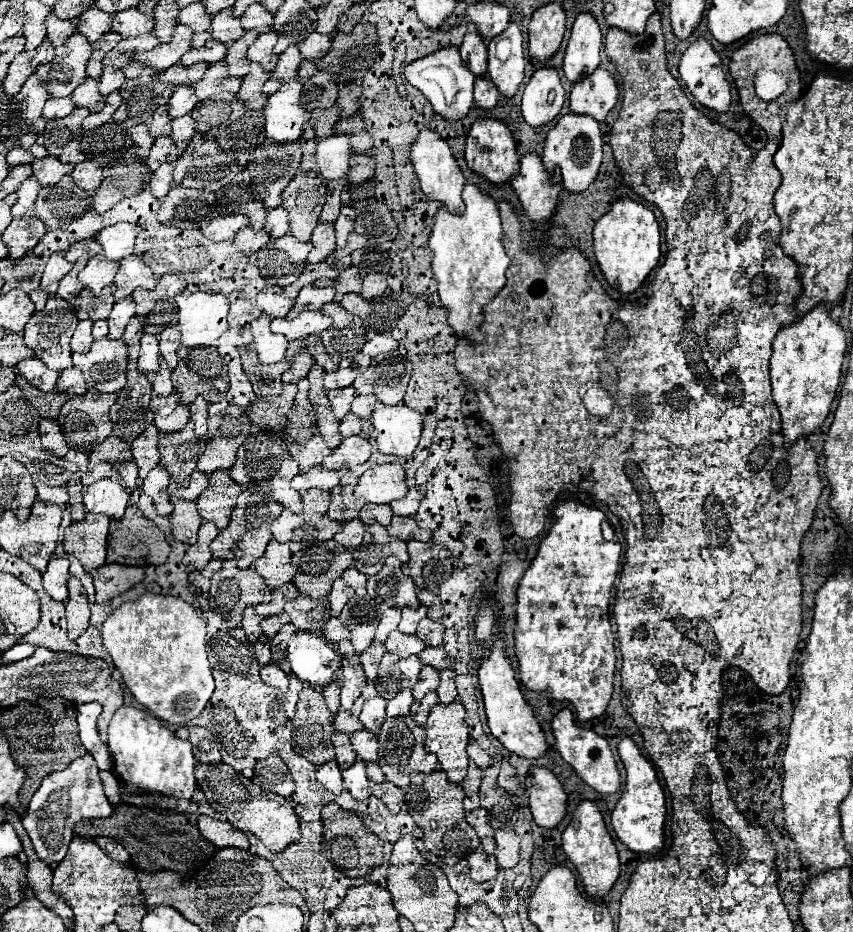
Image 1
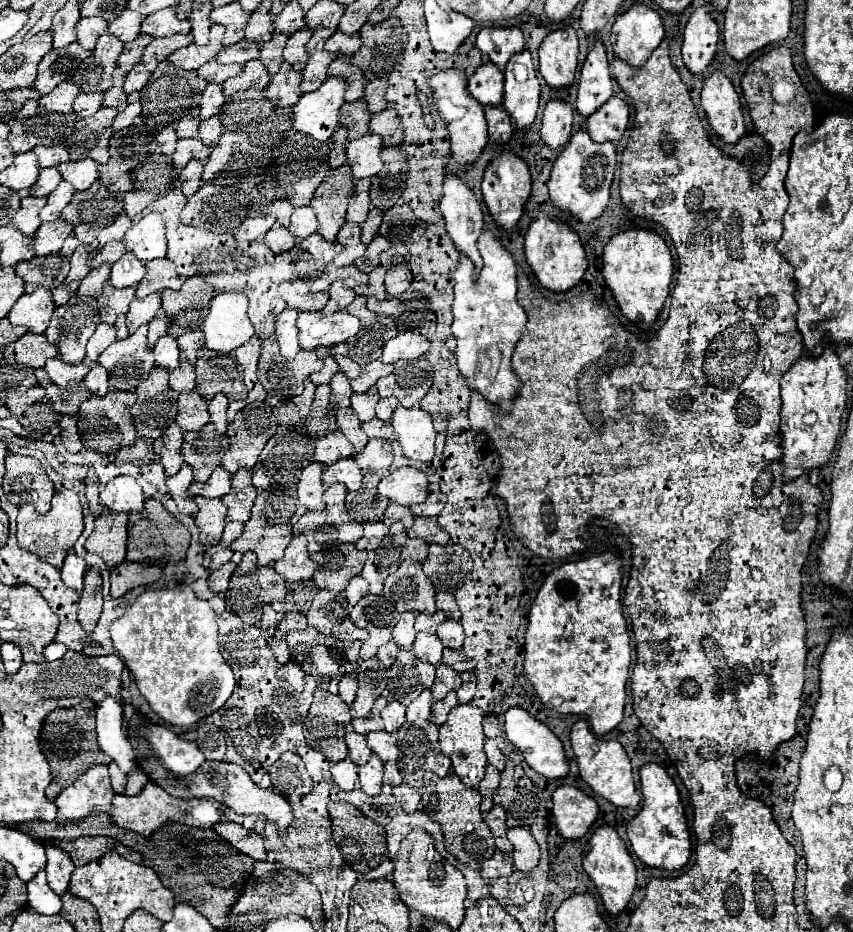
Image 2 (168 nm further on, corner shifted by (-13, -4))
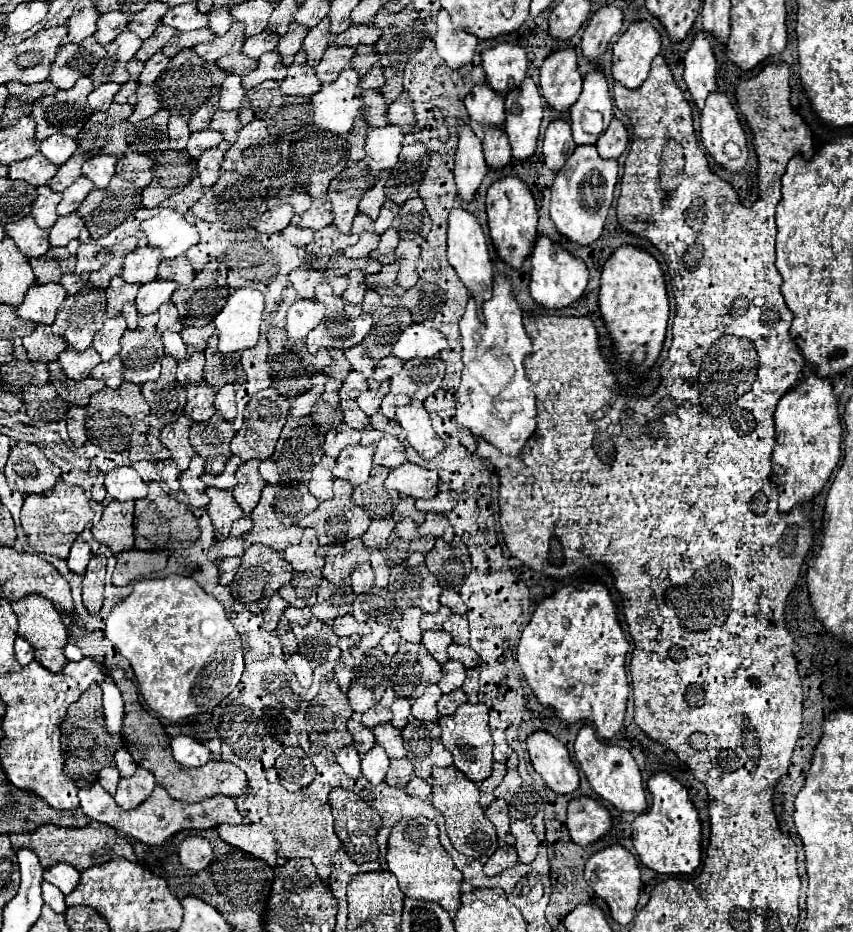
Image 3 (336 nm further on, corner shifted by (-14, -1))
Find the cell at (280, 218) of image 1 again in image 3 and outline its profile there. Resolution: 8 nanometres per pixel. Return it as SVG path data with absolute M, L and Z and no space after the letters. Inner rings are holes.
M314 199L310 209L302 213L300 227L308 229L322 229L332 223L332 211L330 211L330 201L328 199Z

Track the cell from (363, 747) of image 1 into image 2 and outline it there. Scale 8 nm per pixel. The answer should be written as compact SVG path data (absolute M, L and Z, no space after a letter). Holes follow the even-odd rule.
M369 732L367 734L367 744L383 762L397 762L399 752L397 752L397 736L389 732Z

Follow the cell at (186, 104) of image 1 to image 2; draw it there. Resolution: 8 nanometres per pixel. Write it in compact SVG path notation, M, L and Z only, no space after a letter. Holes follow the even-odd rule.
M209 84L207 90L203 92L203 98L201 98L201 118L207 120L207 118L215 116L225 102L227 102L227 98L223 96L223 86Z

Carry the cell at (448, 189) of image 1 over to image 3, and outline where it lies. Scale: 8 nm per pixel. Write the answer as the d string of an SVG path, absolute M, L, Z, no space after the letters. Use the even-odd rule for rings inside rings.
M460 207L450 211L450 225L448 225L448 261L456 269L458 277L464 281L468 287L470 295L480 303L480 299L490 299L492 297L492 261L486 245L484 231L478 223L478 219Z

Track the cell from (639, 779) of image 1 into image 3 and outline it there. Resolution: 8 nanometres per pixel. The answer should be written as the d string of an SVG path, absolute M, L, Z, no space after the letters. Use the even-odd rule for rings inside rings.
M658 771L648 779L648 791L652 795L652 805L632 821L632 843L640 861L658 873L692 873L700 865L702 833L698 811L694 809L688 791L664 771Z

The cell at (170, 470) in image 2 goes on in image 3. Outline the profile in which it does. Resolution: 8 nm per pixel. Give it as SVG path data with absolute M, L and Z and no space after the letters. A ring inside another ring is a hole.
M180 415L176 423L168 423L160 435L160 443L170 451L170 459L180 467L180 471L186 471L190 459L194 457L192 445L188 443L188 431L190 431L190 419Z

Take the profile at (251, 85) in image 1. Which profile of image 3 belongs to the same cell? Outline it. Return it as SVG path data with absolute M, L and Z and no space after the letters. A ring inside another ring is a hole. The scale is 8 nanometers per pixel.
M300 51L296 55L294 63L288 67L288 77L284 81L272 83L272 85L276 85L286 97L294 97L298 101L298 105L300 105L300 103L306 103L306 95L316 93L322 83L318 81L314 69L306 65L306 57Z

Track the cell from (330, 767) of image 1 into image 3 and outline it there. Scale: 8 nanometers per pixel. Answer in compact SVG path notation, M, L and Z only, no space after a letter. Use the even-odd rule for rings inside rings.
M350 745L350 747L344 747L336 753L336 759L338 759L338 765L344 769L344 773L352 779L356 779L360 775L360 757L358 757L358 751Z

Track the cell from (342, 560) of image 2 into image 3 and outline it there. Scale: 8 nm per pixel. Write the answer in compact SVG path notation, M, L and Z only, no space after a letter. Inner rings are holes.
M340 547L340 557L324 555L326 567L316 569L324 573L322 583L316 591L316 603L310 607L314 617L330 623L338 615L354 613L352 611L352 559L356 563L364 563L368 559L368 551L358 551L356 547Z

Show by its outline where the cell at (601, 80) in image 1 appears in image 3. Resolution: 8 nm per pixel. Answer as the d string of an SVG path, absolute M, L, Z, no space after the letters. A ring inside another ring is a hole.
M614 117L608 129L596 141L596 149L606 159L618 159L626 149L626 143L628 143L628 131L624 123L618 117Z

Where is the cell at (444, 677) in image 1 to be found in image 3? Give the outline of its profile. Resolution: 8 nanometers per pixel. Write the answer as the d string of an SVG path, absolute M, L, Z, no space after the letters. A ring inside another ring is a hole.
M466 669L466 681L462 685L462 689L466 691L466 695L476 695L478 693L478 671L476 669Z

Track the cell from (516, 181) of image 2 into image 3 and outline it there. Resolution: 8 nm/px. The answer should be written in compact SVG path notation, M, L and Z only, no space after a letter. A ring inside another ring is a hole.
M506 175L498 181L494 181L488 189L486 195L486 213L488 213L488 225L490 225L490 235L494 241L494 247L500 255L500 259L508 261L512 267L520 267L524 257L530 255L532 243L536 241L536 205L530 187L526 181L522 181L516 175Z

